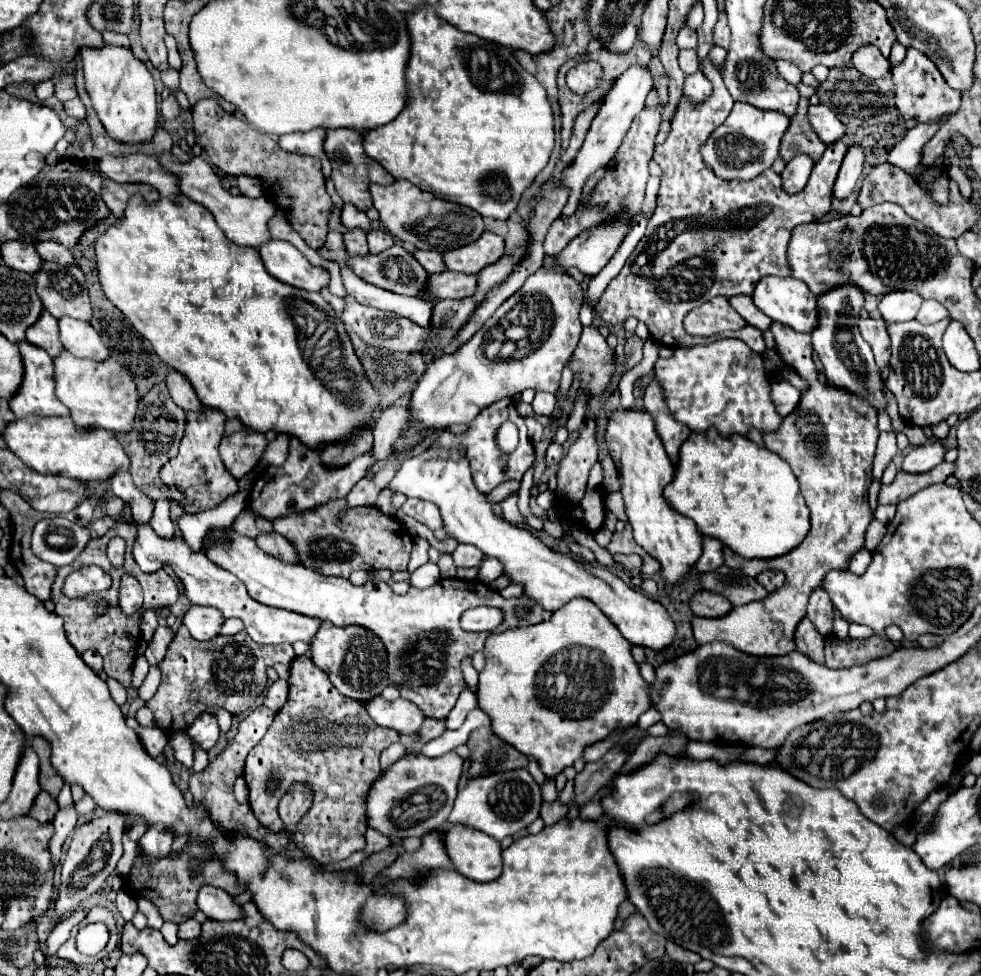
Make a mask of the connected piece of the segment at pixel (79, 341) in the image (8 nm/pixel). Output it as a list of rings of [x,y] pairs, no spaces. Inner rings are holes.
[[[63,316],[59,318],[59,336],[63,346],[77,358],[105,360],[109,356],[107,346],[89,322],[79,322],[75,318]]]

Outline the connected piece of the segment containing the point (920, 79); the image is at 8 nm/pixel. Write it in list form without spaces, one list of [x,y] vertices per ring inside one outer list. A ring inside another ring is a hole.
[[[907,48],[905,60],[891,68],[891,76],[895,82],[895,106],[899,108],[901,116],[905,116],[905,120],[915,118],[919,122],[933,122],[943,114],[953,114],[959,110],[961,92],[945,84],[943,74],[935,68],[931,60],[927,60],[923,52]]]

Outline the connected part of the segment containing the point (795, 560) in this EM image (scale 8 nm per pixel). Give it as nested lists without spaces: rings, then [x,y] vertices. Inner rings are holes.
[[[771,324],[771,332],[775,336],[777,354],[789,368],[793,368],[807,382],[807,388],[801,392],[801,400],[799,400],[797,408],[789,416],[783,418],[781,426],[775,432],[763,432],[763,440],[765,440],[767,448],[771,448],[773,452],[783,456],[783,460],[787,460],[789,466],[793,468],[793,474],[799,480],[805,504],[811,510],[811,528],[797,548],[793,548],[791,552],[777,556],[777,558],[743,558],[737,552],[733,552],[731,548],[723,546],[723,558],[725,558],[727,566],[741,568],[747,576],[757,576],[763,570],[783,570],[787,576],[785,583],[780,589],[769,593],[767,598],[734,607],[729,614],[725,614],[721,618],[693,616],[693,622],[691,622],[697,644],[727,642],[733,648],[739,648],[741,652],[747,652],[753,656],[783,656],[783,654],[795,650],[793,632],[795,632],[795,626],[799,624],[799,620],[805,616],[809,594],[821,586],[823,576],[831,568],[847,568],[847,560],[851,558],[851,554],[863,548],[865,530],[867,530],[869,522],[873,520],[871,508],[867,502],[867,490],[873,480],[871,462],[875,456],[875,446],[877,446],[877,436],[879,436],[877,412],[867,400],[851,394],[845,388],[837,388],[833,384],[819,382],[819,376],[817,376],[817,370],[815,370],[815,364],[811,358],[813,348],[811,348],[809,334],[799,334],[783,324]]]

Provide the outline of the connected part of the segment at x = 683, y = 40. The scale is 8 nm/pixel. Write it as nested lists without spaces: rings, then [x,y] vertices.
[[[683,26],[677,34],[677,46],[679,48],[691,48],[697,50],[697,32],[689,26]]]

